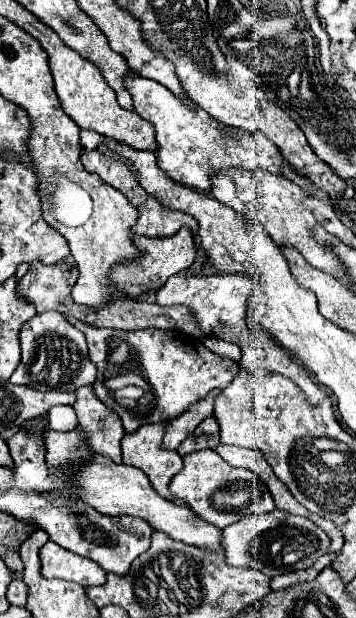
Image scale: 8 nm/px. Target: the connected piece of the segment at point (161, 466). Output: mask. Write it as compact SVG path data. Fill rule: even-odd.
M158 422L142 426L136 432L128 432L122 438L122 462L146 472L154 490L160 496L174 500L168 484L172 476L182 468L182 456L178 456L176 450L162 450L166 428L168 422Z

